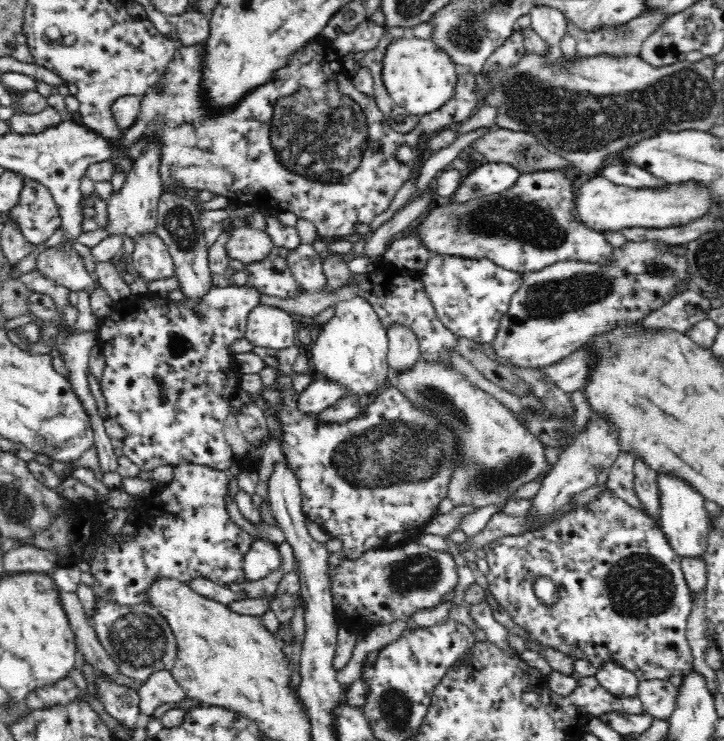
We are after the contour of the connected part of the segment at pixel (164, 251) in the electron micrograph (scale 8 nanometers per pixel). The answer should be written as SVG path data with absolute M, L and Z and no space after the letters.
M156 230L138 236L132 252L132 268L144 281L160 280L175 275L173 258Z

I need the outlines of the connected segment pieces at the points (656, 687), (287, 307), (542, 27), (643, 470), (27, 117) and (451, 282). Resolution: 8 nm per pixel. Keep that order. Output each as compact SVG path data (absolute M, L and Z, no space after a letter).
M644 680L637 688L643 711L652 714L655 720L669 720L675 710L676 695L677 688L669 680Z
M336 290L328 292L302 292L296 299L278 299L277 297L260 295L260 305L272 306L272 308L280 308L281 310L290 312L293 315L300 315L302 319L307 320L328 307L334 306L336 300Z
M535 4L532 6L532 8L530 8L530 12L528 13L530 14L531 19L530 27L532 27L532 29L534 29L534 31L548 44L548 58L552 62L556 62L556 59L561 58L562 56L562 51L560 50L560 42L566 34L566 21L564 14L549 4Z
M638 457L634 466L634 486L637 497L644 505L644 512L658 519L659 516L659 490L657 485L658 472L650 467L650 463Z
M48 106L46 110L38 114L20 114L15 112L13 116L7 120L10 125L9 132L18 134L40 134L52 126L58 126L60 122L64 122L67 117L60 111Z
M434 253L425 262L425 268L420 273L424 294L432 302L436 315L440 322L458 337L469 338L479 344L492 343L498 330L500 322L510 311L510 306L516 291L523 285L524 272L511 271L503 266L498 266L491 258L466 258L460 255Z

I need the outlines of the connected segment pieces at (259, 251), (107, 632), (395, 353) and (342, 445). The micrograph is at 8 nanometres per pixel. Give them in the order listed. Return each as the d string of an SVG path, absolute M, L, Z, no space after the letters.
M248 225L236 228L226 246L230 258L240 260L245 265L264 260L274 248L267 232Z
M96 598L94 603L91 621L104 651L116 664L116 675L148 681L156 672L172 671L177 660L176 635L158 609L105 598Z
M392 323L387 326L389 349L387 362L392 369L402 370L412 366L421 356L420 339L408 326Z
M281 380L270 388L264 388L259 393L260 398L270 406L272 416L277 418L279 422L279 443L282 453L284 453L284 464L288 470L291 470L297 478L300 490L302 490L301 509L305 514L305 518L310 522L316 522L331 538L338 538L342 542L340 551L341 559L354 562L358 558L362 558L364 554L371 553L372 550L392 550L392 548L400 548L408 543L412 543L419 536L423 526L430 520L430 517L437 514L438 506L444 498L447 497L447 486L450 482L450 475L453 467L453 456L456 454L456 445L454 445L453 436L449 430L439 425L439 422L425 410L416 410L407 398L404 398L391 383L379 389L379 394L370 406L360 411L354 418L346 422L339 423L334 421L319 421L318 414L308 414L300 410L300 392L296 392L294 385L290 381Z

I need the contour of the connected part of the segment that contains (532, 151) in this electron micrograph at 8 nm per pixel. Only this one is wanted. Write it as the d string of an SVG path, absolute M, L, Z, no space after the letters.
M498 129L486 131L481 137L475 138L470 144L478 154L482 154L488 163L511 164L521 173L534 173L542 170L566 170L568 161L553 152L548 152L539 140L522 131Z

